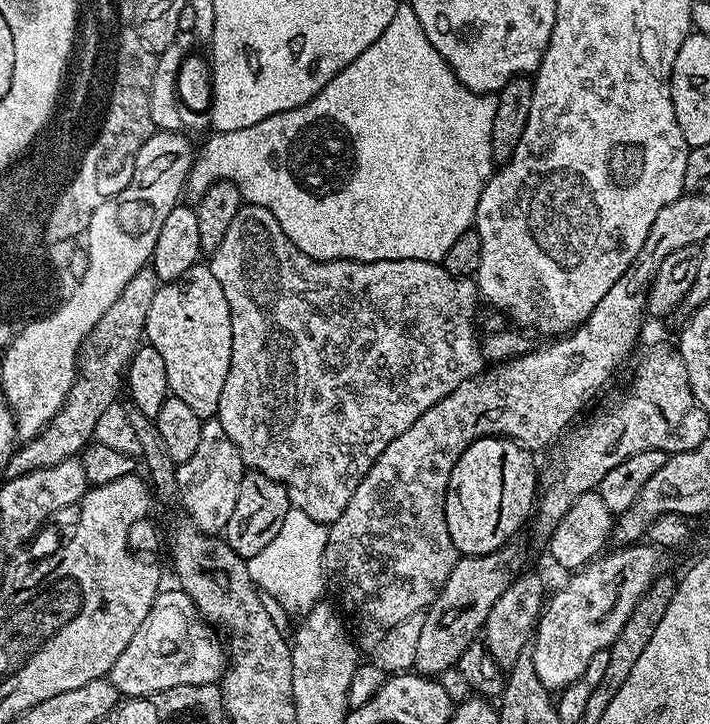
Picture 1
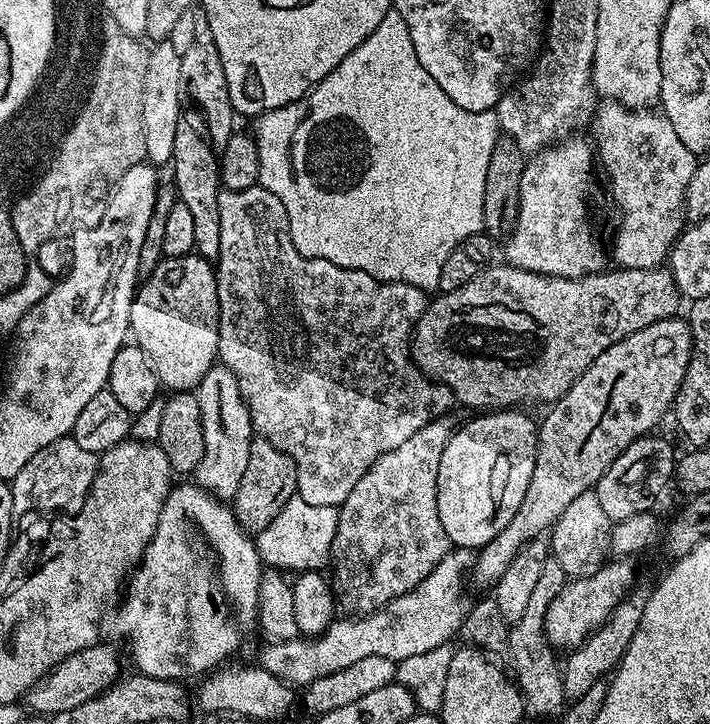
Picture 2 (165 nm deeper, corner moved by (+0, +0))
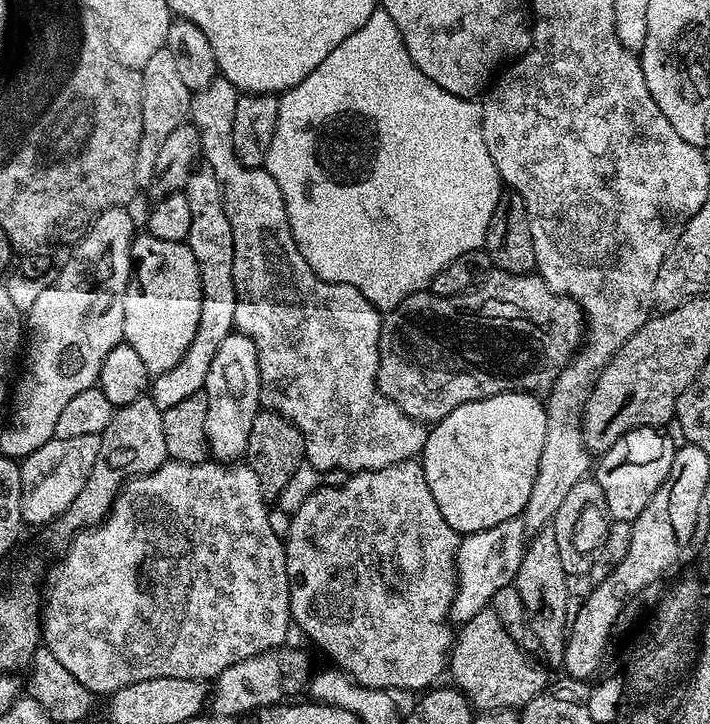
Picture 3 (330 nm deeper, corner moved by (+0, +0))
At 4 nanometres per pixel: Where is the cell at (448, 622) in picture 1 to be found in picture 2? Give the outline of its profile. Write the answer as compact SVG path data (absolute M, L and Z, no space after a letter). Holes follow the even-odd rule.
M673 318L654 322L643 330L634 330L622 342L614 342L610 350L598 354L588 369L576 379L574 386L566 390L561 400L555 401L552 408L538 424L536 438L536 461L534 474L530 474L530 486L526 486L526 498L522 498L522 506L514 518L491 542L475 553L470 569L470 580L480 588L491 589L506 574L506 566L514 562L518 550L524 544L543 537L562 518L562 510L578 498L578 494L590 492L610 470L613 462L623 454L626 446L630 446L639 436L649 435L652 428L664 415L669 415L675 405L676 395L680 389L682 378L686 378L686 366L692 353L692 331L687 319Z

